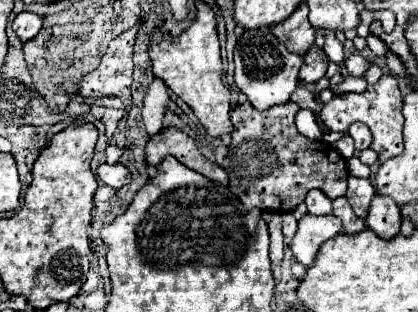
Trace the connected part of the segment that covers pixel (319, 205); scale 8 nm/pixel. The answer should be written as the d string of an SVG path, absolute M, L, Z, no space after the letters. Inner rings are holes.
M310 190L306 196L306 206L308 212L314 216L322 216L322 214L332 214L332 200L320 192L320 190Z

